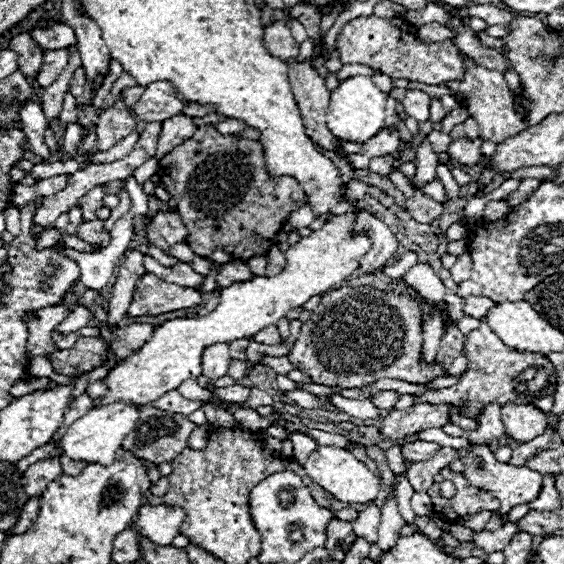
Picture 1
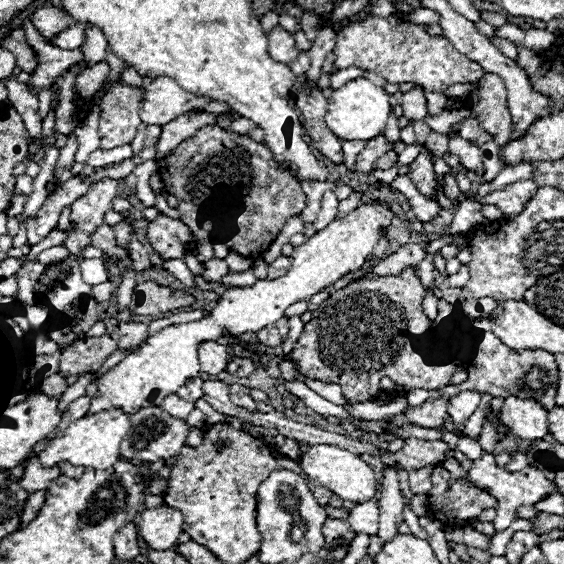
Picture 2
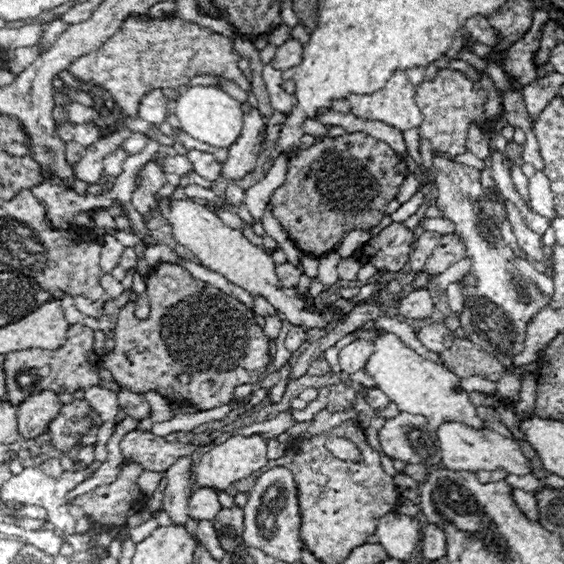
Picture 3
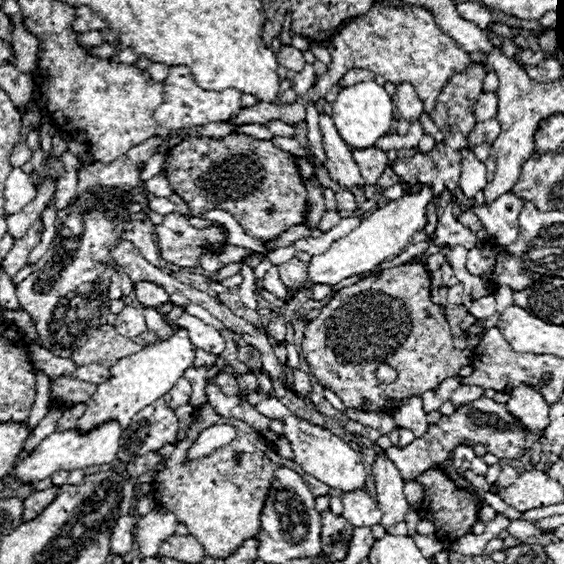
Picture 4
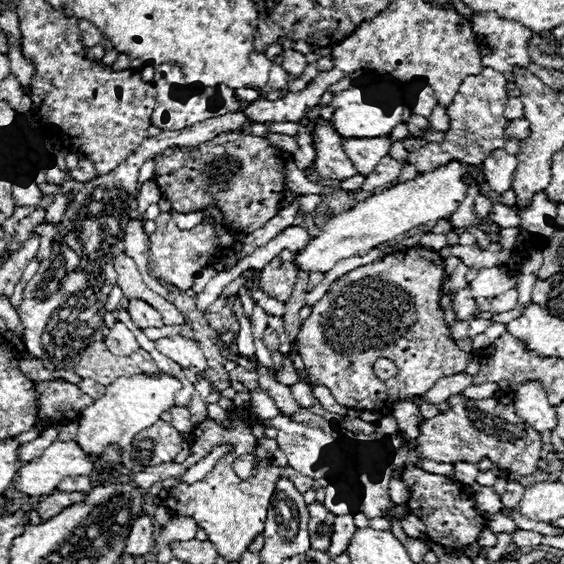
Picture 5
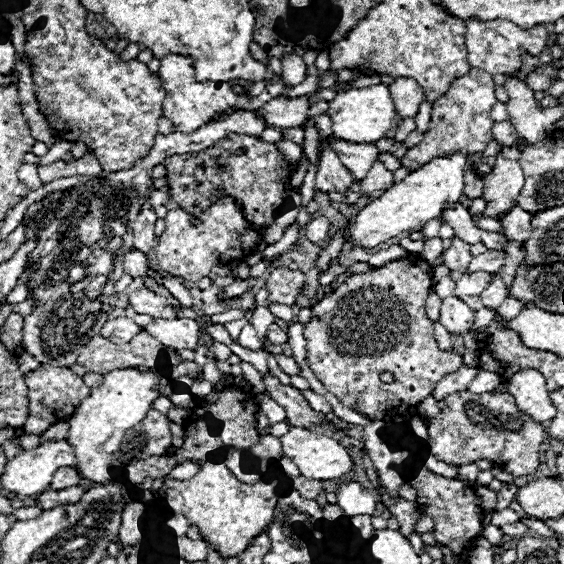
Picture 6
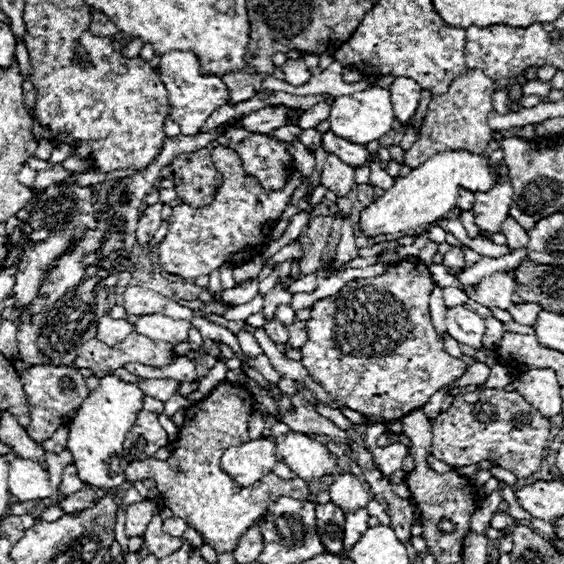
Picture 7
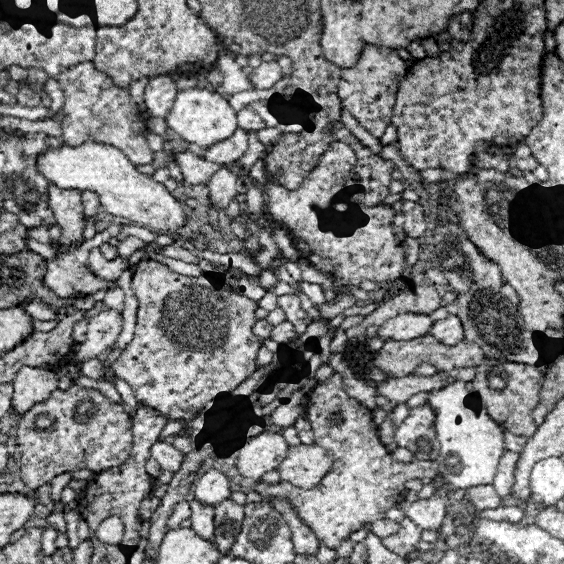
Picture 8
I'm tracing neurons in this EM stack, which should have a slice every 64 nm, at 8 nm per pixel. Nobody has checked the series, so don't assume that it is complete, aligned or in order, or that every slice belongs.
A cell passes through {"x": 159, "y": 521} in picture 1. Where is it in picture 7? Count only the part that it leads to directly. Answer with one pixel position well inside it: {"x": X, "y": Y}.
{"x": 173, "y": 526}

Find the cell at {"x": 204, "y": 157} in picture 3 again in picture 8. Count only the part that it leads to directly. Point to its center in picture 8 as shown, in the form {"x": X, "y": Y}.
{"x": 229, "y": 151}

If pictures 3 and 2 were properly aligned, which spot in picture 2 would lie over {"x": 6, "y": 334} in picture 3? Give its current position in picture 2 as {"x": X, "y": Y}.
{"x": 561, "y": 333}

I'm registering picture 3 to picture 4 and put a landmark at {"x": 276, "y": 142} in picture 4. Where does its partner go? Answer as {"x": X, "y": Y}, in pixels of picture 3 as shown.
{"x": 304, "y": 145}

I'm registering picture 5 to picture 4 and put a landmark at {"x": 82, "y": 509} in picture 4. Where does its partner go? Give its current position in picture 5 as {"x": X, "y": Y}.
{"x": 94, "y": 513}

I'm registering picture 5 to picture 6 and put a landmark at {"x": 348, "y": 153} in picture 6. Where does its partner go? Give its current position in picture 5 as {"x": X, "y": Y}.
{"x": 354, "y": 147}

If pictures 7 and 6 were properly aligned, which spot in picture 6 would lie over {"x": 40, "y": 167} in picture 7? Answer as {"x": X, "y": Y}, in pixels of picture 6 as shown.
{"x": 39, "y": 164}

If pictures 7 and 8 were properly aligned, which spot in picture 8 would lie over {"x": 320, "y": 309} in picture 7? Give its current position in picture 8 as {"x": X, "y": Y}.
{"x": 243, "y": 309}

